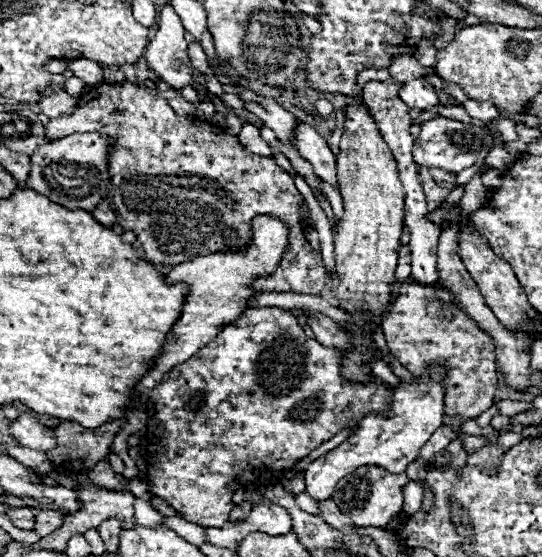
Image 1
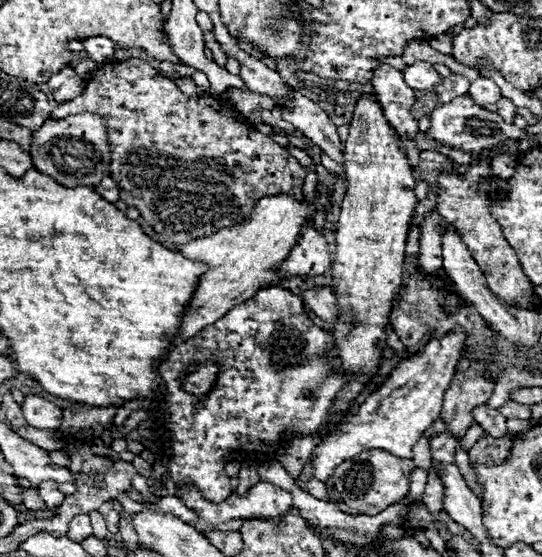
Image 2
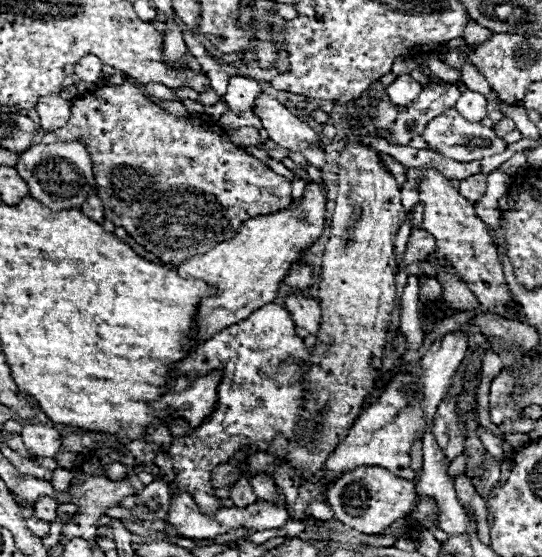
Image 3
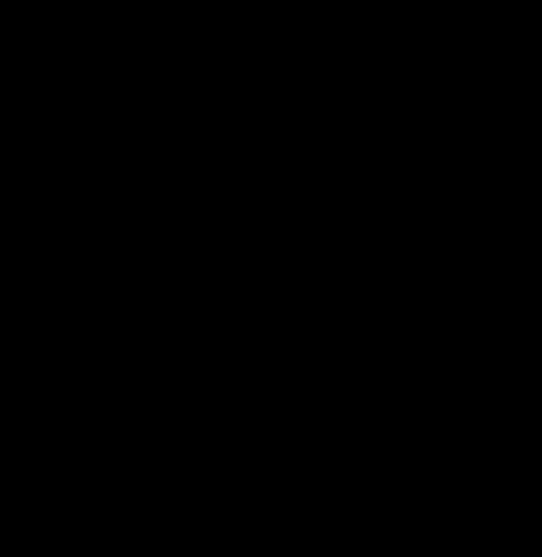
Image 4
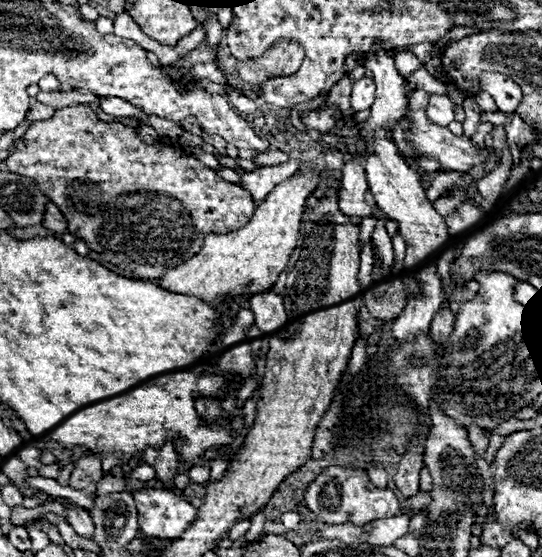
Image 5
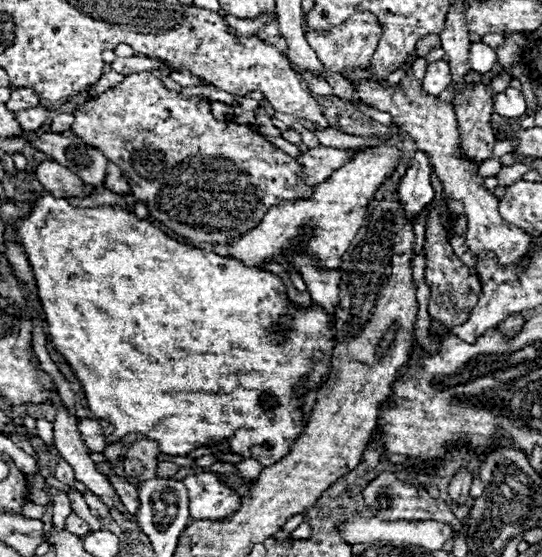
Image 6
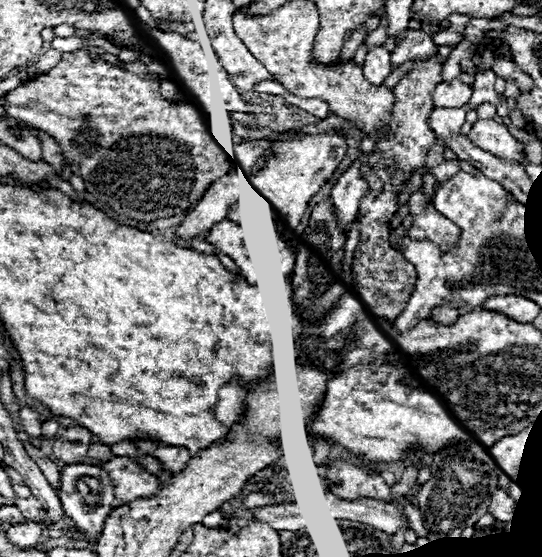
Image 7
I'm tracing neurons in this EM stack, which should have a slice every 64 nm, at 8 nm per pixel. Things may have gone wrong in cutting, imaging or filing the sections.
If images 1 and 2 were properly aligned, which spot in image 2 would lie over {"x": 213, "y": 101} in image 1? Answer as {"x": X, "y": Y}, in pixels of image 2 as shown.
{"x": 224, "y": 81}

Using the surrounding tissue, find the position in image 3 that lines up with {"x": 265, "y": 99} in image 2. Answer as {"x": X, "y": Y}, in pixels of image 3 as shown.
{"x": 255, "y": 118}

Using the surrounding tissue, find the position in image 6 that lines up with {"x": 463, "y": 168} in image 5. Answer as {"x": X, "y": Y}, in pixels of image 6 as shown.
{"x": 529, "y": 155}

